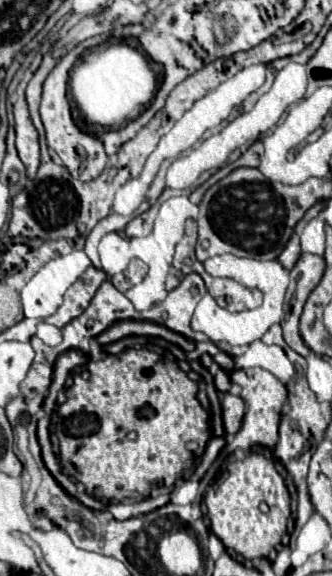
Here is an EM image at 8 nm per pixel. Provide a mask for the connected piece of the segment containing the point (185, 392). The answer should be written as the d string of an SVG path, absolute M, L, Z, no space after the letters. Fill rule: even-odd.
M129 348L121 354L107 354L107 358L99 360L99 362L87 362L83 366L83 372L77 370L75 376L73 376L73 386L67 390L67 402L59 406L57 414L59 414L59 420L55 424L55 434L59 438L59 456L61 460L65 462L71 462L77 470L75 474L75 480L85 484L85 490L89 496L95 496L95 498L107 498L107 500L123 500L123 498L145 498L151 494L153 486L167 486L171 488L175 484L175 480L181 476L183 470L187 468L193 468L195 466L195 452L191 452L187 448L189 442L195 442L195 448L205 448L207 440L211 438L211 432L209 432L209 416L207 412L201 408L201 404L197 402L195 398L197 394L197 384L193 380L187 378L187 374L183 370L179 370L177 362L173 360L165 360L161 358L159 354L155 352L147 352L147 350L135 350L135 348Z

